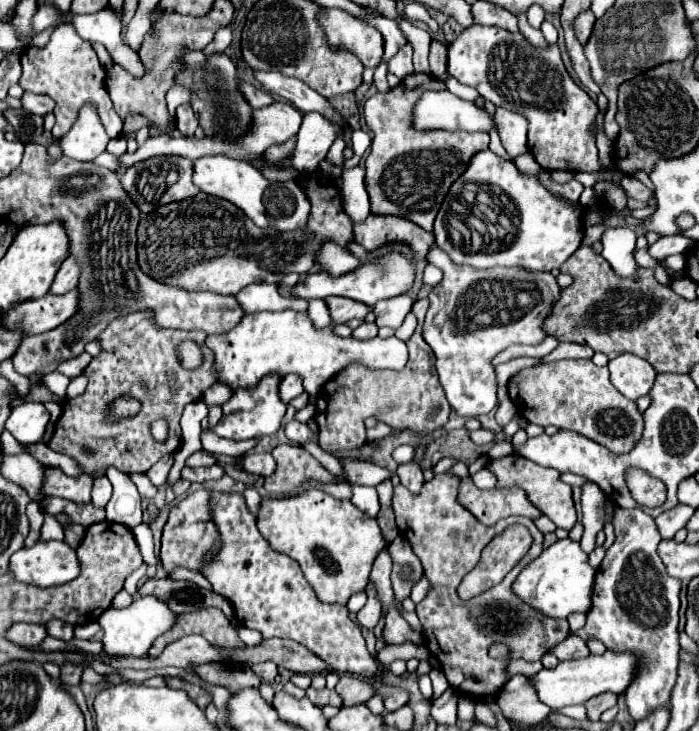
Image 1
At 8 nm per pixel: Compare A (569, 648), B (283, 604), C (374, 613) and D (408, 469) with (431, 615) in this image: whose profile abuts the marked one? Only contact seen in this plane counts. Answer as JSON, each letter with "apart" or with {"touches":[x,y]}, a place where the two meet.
{"A":{"touches":[561,642]},"B":"apart","C":"apart","D":{"touches":[410,491]}}

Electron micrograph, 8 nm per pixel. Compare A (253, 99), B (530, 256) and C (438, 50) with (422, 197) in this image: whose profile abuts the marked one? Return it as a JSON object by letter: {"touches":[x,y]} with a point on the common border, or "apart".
{"A":"apart","B":{"touches":[439,209]},"C":{"touches":[436,77]}}

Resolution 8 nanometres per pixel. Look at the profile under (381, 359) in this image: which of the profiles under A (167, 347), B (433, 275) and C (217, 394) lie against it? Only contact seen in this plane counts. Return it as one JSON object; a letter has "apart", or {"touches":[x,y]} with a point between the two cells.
{"A":{"touches":[213,361]},"B":"apart","C":{"touches":[226,384]}}

